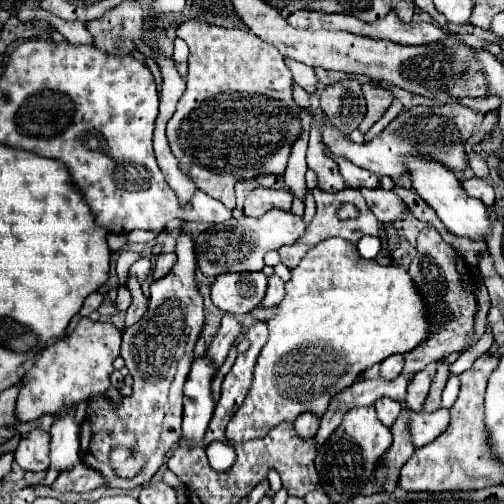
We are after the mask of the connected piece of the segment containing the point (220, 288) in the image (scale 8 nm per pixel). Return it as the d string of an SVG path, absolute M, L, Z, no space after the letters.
M224 273L212 285L212 301L218 309L244 315L250 313L266 293L266 275L260 273Z

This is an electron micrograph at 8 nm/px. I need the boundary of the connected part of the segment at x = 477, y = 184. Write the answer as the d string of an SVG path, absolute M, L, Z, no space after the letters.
M472 177L472 179L462 181L462 187L466 189L468 195L472 195L474 199L480 199L486 207L492 207L492 203L494 203L494 189L486 181L482 181L478 177Z

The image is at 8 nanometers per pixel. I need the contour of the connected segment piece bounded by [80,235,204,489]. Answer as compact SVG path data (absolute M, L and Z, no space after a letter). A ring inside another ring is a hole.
M180 235L176 241L176 255L178 255L178 261L176 261L172 273L168 273L168 277L162 277L160 281L154 281L150 285L150 305L148 305L148 311L144 313L144 317L136 325L122 331L120 357L126 361L126 367L134 379L132 395L122 401L112 401L102 395L92 395L92 399L88 399L90 401L88 415L80 427L80 459L84 465L98 469L100 475L104 475L106 487L134 489L134 487L142 487L142 485L150 483L150 479L162 467L166 451L174 443L178 443L182 437L182 397L184 397L182 389L184 389L184 381L188 377L188 369L194 361L194 345L196 345L202 325L204 325L204 303L202 303L202 295L196 287L194 239L188 235ZM114 445L124 445L132 451L142 453L148 459L148 463L140 475L136 475L134 479L120 479L112 473L110 463L108 463L108 455Z

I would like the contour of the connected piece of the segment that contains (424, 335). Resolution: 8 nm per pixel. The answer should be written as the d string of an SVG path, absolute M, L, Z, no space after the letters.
M326 239L310 249L300 265L292 269L292 279L286 283L286 297L278 305L278 313L268 321L270 337L258 357L252 389L226 427L230 443L260 439L274 425L294 421L306 411L318 417L324 415L330 399L352 385L374 363L396 353L404 355L428 339L428 313L424 313L424 301L420 301L420 291L412 285L408 269L396 265L382 267L366 259L354 261L350 249L352 245L344 239Z

